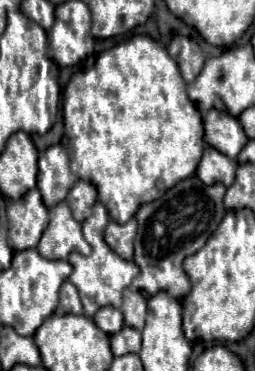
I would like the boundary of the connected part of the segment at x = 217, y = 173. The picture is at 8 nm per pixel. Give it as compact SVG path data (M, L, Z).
M206 147L204 155L198 163L196 175L200 177L200 181L204 185L222 183L222 185L230 187L234 183L234 175L236 175L236 163L232 159L228 159L226 155L220 155L220 151L216 151L214 147Z

